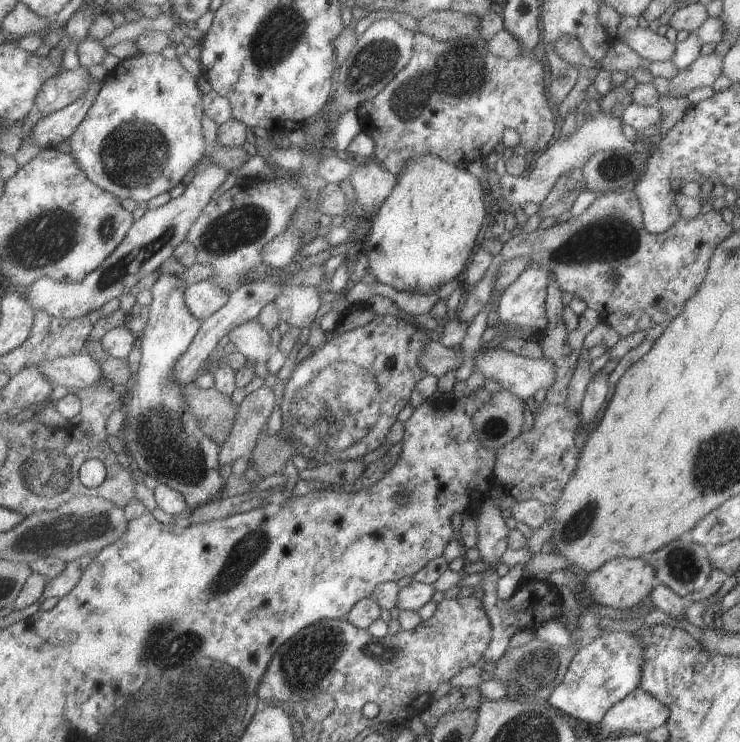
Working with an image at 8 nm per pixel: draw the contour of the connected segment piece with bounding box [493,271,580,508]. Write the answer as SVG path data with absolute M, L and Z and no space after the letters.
M550 271L550 286L548 290L548 322L544 335L539 340L543 350L543 358L555 363L555 382L547 390L544 401L538 405L532 404L534 424L529 431L523 431L509 444L496 449L496 465L494 478L503 487L504 494L509 494L515 502L537 499L546 506L553 507L561 494L566 482L575 468L577 448L573 444L573 434L580 428L579 418L575 411L568 409L568 386L574 374L574 366L578 361L577 350L567 345L565 325L561 317L561 291L555 284L555 275Z

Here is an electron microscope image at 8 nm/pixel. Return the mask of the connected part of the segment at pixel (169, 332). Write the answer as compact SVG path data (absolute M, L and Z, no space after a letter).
M177 273L159 274L151 287L150 310L146 316L148 324L139 334L139 347L141 349L141 361L136 374L136 382L128 393L125 410L128 419L124 426L121 441L125 451L133 459L138 468L146 475L158 479L158 483L165 483L175 490L183 493L188 508L195 509L201 502L211 501L225 490L225 478L221 476L220 453L222 446L215 442L202 429L196 414L184 399L184 388L187 385L179 385L170 378L170 372L177 361L190 349L197 333L202 329L203 320L197 318L187 306L186 292L188 284Z

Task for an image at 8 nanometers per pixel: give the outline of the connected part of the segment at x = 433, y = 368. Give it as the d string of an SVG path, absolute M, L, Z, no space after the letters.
M435 339L426 345L420 361L428 374L439 377L461 368L465 362L465 352L461 347L448 347Z

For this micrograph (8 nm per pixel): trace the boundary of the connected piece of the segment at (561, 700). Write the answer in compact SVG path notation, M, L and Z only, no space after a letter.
M604 630L597 638L589 642L589 644L583 645L579 650L576 650L569 661L564 677L555 687L555 692L547 700L547 703L560 710L566 718L571 716L575 720L587 722L588 725L598 724L601 717L609 708L638 686L640 662L642 661L642 646L634 634Z

